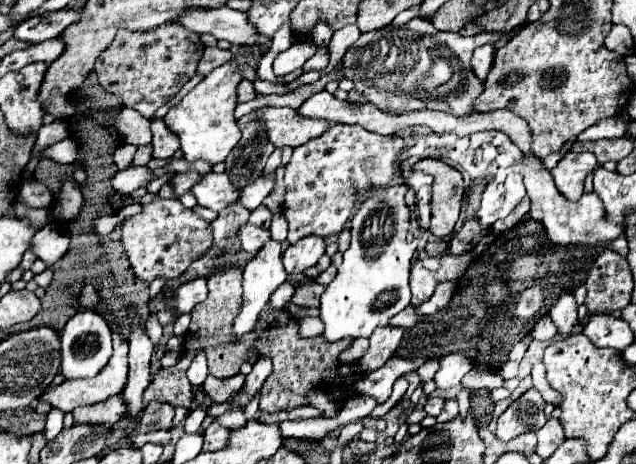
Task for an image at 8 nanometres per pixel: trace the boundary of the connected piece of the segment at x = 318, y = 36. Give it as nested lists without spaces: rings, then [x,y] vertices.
[[[320,19],[318,25],[316,25],[316,31],[314,31],[314,43],[318,47],[326,47],[328,41],[330,41],[330,37],[332,37],[332,29],[326,27],[325,19]]]

